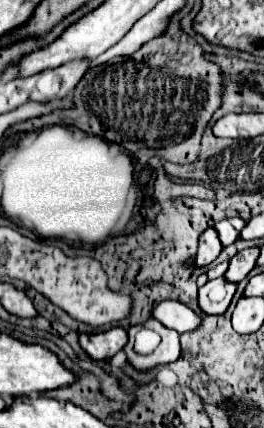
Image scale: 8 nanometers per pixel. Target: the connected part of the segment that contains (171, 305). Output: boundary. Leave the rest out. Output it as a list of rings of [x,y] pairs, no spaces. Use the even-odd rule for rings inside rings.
[[[164,300],[158,306],[154,306],[152,318],[156,318],[166,328],[176,330],[178,334],[188,332],[188,330],[196,328],[196,324],[200,324],[200,318],[188,306],[184,306],[182,302],[176,302],[176,300]]]

